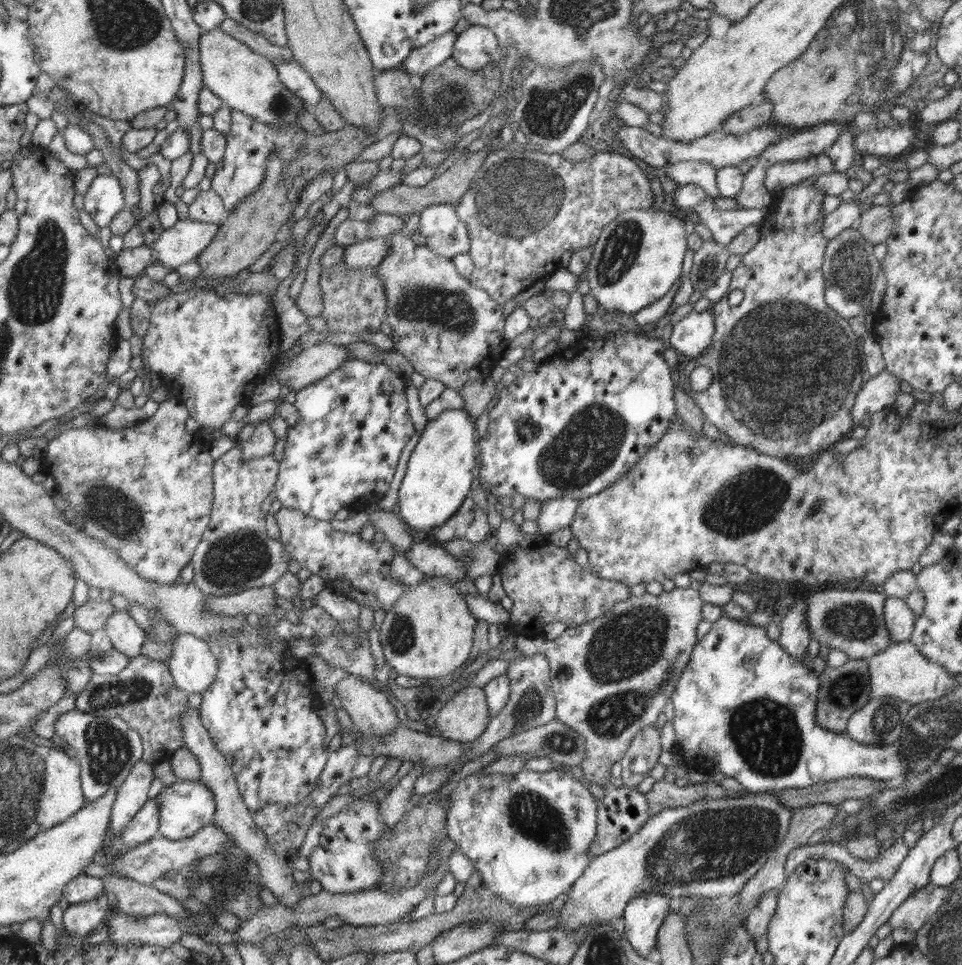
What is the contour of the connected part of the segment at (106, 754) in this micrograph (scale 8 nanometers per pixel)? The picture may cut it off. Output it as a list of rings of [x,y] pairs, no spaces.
[[[74,709],[61,714],[54,725],[55,734],[61,736],[77,751],[83,797],[89,801],[99,799],[110,788],[118,788],[130,774],[132,767],[143,757],[141,736],[120,717],[109,719]]]

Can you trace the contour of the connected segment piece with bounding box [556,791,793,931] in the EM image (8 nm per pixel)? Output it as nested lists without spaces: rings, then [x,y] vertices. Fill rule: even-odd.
[[[763,791],[762,793],[729,793],[729,795],[724,798],[707,798],[691,802],[686,806],[665,808],[655,815],[652,815],[650,820],[640,828],[640,831],[634,833],[629,839],[626,839],[626,842],[590,859],[590,864],[586,866],[585,871],[582,872],[571,886],[571,889],[568,892],[568,899],[560,910],[559,923],[556,927],[567,931],[568,929],[576,930],[584,925],[611,923],[622,916],[623,910],[626,908],[626,905],[631,898],[645,892],[657,892],[669,896],[675,902],[684,897],[698,897],[704,900],[707,898],[708,900],[720,898],[718,906],[723,905],[725,902],[731,900],[729,897],[733,898],[736,894],[740,894],[740,890],[744,888],[746,882],[758,872],[759,868],[762,868],[762,865],[768,860],[768,857],[780,846],[780,843],[784,840],[785,834],[788,833],[788,825],[790,825],[792,813],[793,810],[782,808],[782,804],[779,804],[777,798],[767,791]]]

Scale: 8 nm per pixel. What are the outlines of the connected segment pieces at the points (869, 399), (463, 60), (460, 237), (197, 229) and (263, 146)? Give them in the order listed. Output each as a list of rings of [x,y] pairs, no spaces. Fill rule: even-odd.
[[[886,369],[878,376],[865,378],[852,409],[854,424],[860,424],[865,417],[894,404],[901,392],[900,381]]]
[[[471,24],[470,28],[467,28],[456,37],[454,52],[451,57],[463,68],[476,71],[484,68],[490,62],[499,61],[498,46],[499,42],[496,35],[489,28]]]
[[[452,205],[428,206],[418,215],[418,232],[426,238],[426,246],[431,251],[450,260],[469,251],[466,225],[458,219]]]
[[[192,219],[178,220],[170,228],[164,229],[151,247],[157,262],[168,268],[177,268],[181,264],[195,261],[199,254],[210,244],[219,231],[219,223],[203,223]]]
[[[232,109],[226,150],[224,156],[215,163],[215,175],[211,178],[211,189],[222,200],[224,209],[232,212],[238,204],[242,204],[250,194],[257,191],[264,180],[269,156],[272,153],[276,152],[287,163],[297,161],[301,157],[299,154],[307,136],[308,132],[301,126],[296,126],[296,128],[290,126],[290,128],[282,128],[276,132],[274,128],[260,124],[252,116]]]

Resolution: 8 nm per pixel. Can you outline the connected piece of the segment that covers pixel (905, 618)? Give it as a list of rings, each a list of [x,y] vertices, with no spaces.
[[[886,597],[883,606],[885,628],[892,643],[908,641],[914,628],[916,617],[908,609],[905,600]]]

